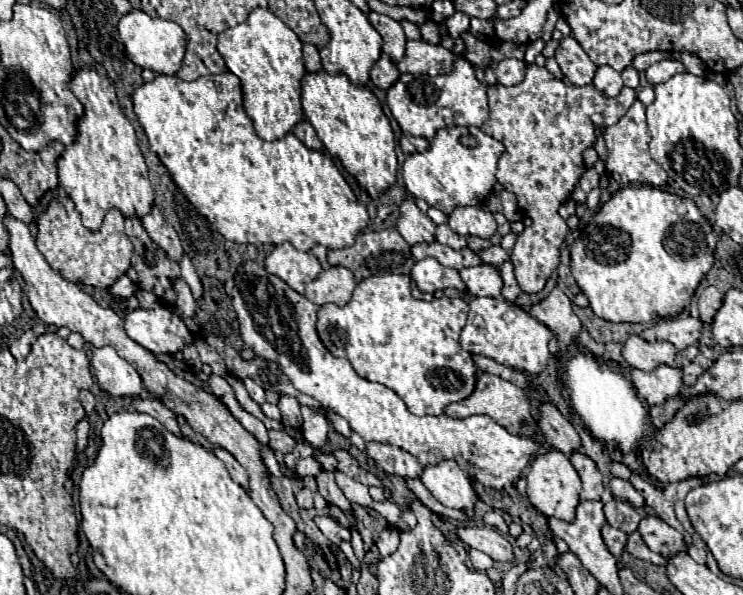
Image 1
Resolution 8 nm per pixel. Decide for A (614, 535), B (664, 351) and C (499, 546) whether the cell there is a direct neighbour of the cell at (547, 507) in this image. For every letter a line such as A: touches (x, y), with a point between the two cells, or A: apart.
A: apart
B: apart
C: apart

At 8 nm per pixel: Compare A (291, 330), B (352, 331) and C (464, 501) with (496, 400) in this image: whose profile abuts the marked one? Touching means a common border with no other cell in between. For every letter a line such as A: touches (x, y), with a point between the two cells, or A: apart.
A: touches (491, 419)
B: touches (464, 397)
C: apart

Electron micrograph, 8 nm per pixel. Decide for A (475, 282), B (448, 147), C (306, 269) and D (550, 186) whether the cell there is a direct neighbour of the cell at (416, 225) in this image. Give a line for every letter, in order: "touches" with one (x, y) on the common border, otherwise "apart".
A: apart
B: touches (415, 198)
C: apart
D: apart

